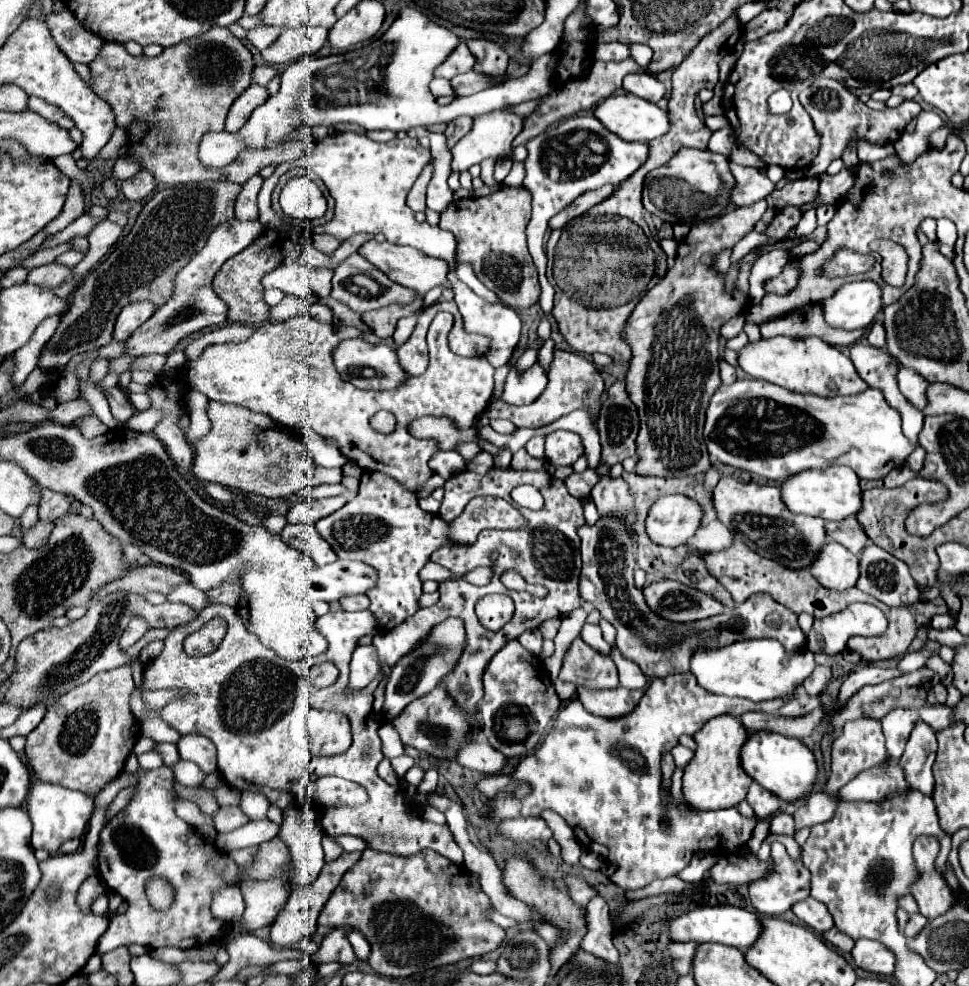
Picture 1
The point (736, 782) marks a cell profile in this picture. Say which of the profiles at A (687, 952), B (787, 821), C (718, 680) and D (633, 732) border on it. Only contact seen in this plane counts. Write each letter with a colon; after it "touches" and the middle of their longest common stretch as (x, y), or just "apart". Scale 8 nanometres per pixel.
A: apart
B: apart
C: apart
D: touches (705, 810)

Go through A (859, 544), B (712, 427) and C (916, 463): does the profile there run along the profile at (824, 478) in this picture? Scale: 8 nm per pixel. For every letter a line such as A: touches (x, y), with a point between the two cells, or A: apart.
A: touches (839, 520)
B: touches (825, 468)
C: apart

